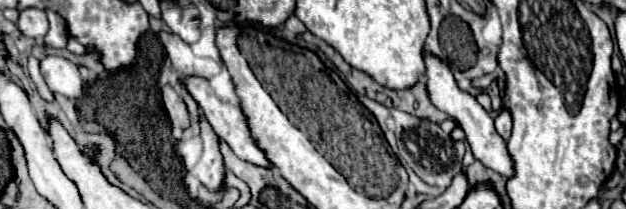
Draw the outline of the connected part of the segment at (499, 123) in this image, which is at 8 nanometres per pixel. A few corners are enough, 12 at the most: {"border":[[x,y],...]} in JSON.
{"border":[[509,109],[497,115],[495,127],[501,137],[509,139],[513,125]]}

